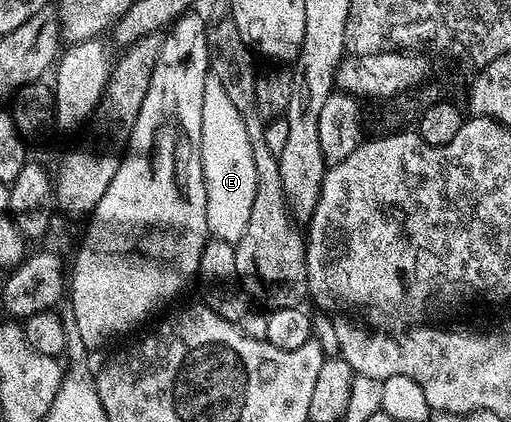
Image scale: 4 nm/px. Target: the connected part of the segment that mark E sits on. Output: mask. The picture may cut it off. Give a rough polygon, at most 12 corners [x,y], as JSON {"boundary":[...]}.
{"boundary":[[205,78],[201,162],[207,231],[236,245],[257,169],[244,119]]}

